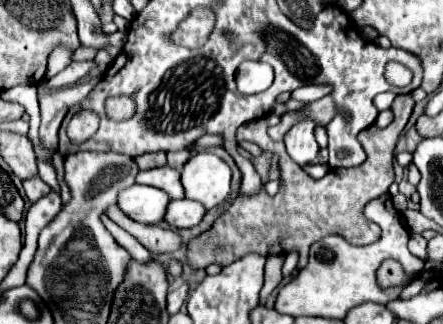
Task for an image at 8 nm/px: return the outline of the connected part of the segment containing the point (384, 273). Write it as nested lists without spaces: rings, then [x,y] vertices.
[[[385,260],[381,268],[377,270],[377,284],[381,288],[391,288],[391,286],[407,286],[411,278],[405,274],[403,266],[397,260]]]

